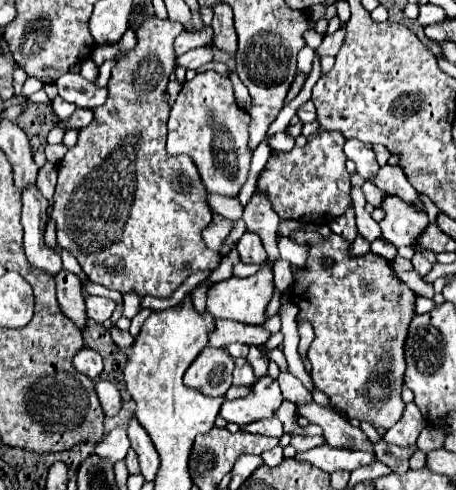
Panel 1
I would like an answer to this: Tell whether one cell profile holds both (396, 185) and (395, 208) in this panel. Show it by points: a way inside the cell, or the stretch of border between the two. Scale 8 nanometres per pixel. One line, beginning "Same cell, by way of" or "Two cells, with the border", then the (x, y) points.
Two cells, with the border (384, 194), (399, 197), (399, 199), (407, 203), (407, 205), (410, 205), (411, 207), (418, 209), (420, 212), (425, 212)

